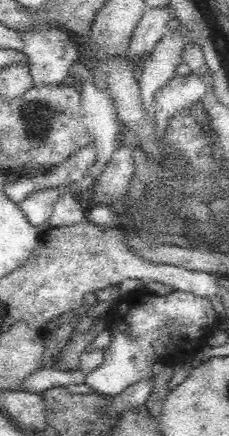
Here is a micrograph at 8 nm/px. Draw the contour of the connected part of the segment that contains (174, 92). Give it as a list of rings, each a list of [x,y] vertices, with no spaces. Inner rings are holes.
[[[192,73],[175,75],[166,85],[154,93],[154,120],[157,141],[164,138],[170,118],[181,109],[201,105],[204,93],[213,85],[212,75],[198,76]]]

